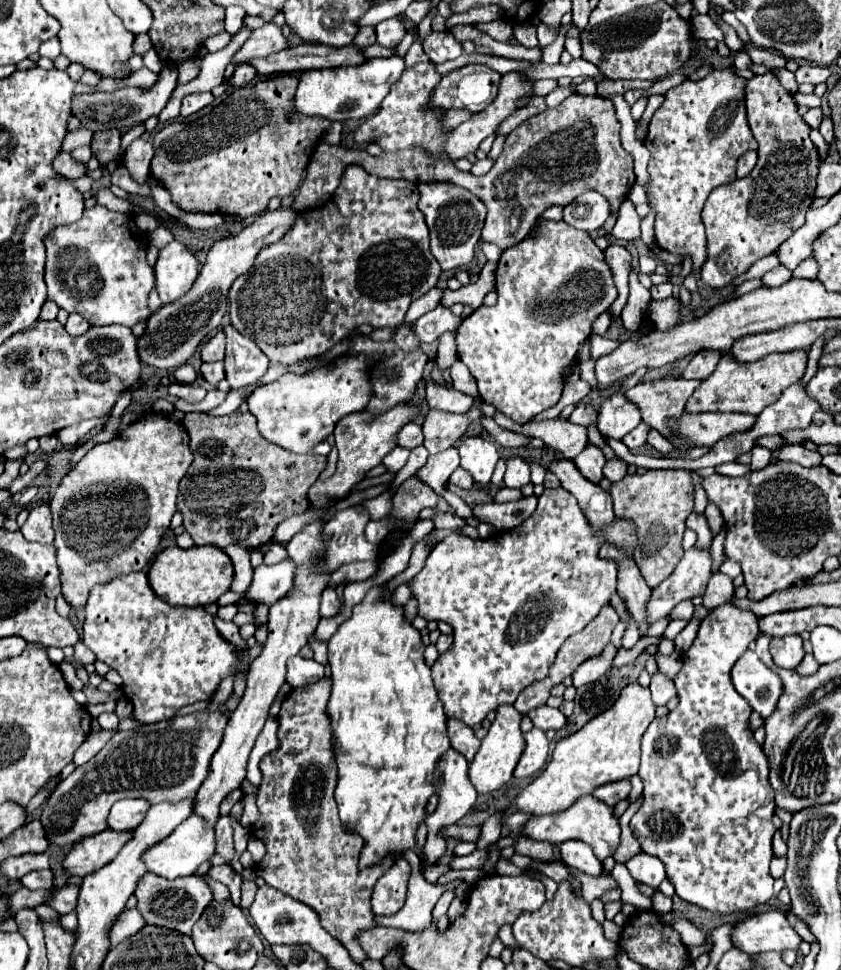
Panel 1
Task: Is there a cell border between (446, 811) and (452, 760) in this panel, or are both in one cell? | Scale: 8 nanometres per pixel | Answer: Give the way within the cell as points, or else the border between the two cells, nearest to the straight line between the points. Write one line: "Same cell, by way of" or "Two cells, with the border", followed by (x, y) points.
Same cell, by way of (448, 785)

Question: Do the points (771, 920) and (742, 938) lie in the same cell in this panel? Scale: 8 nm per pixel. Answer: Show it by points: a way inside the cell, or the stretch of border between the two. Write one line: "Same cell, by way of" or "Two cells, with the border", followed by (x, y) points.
Same cell, by way of (756, 930)

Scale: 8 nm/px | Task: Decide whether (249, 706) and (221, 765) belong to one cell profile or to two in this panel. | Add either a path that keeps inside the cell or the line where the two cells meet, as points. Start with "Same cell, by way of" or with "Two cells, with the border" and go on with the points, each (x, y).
Same cell, by way of (231, 747)

